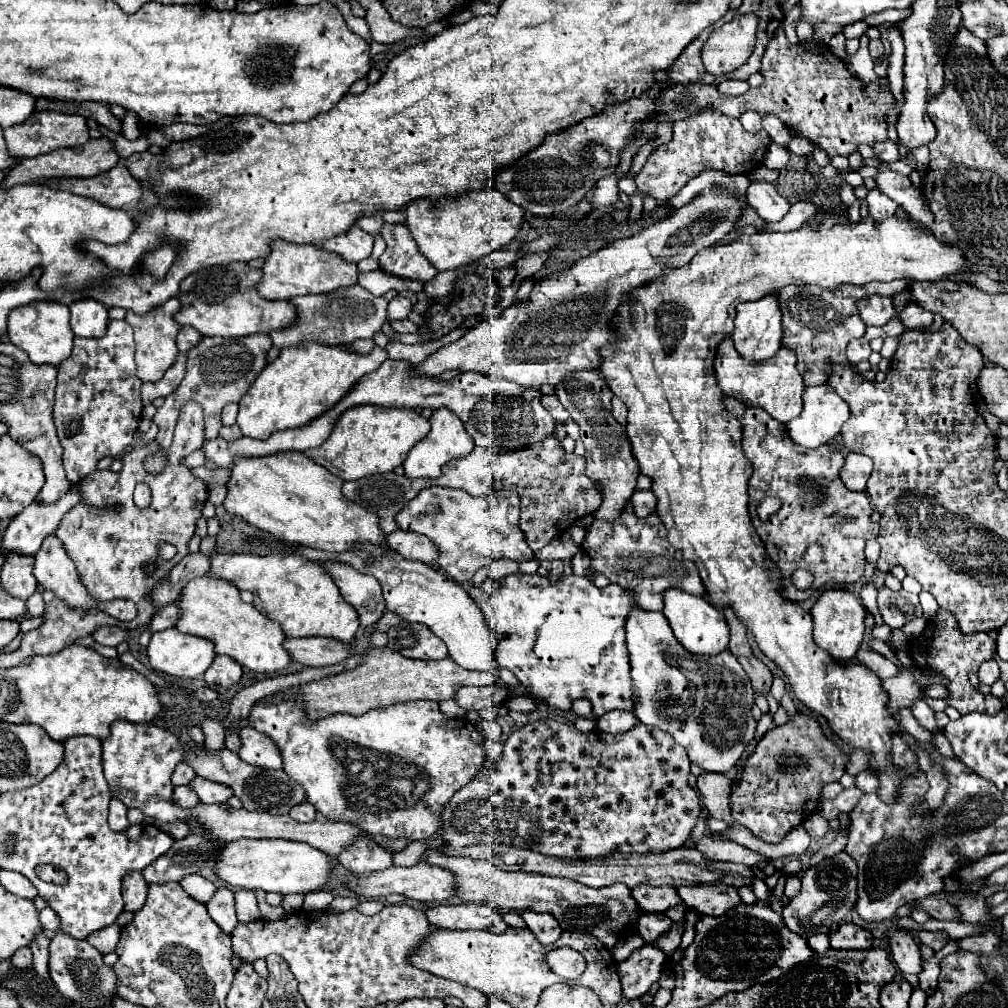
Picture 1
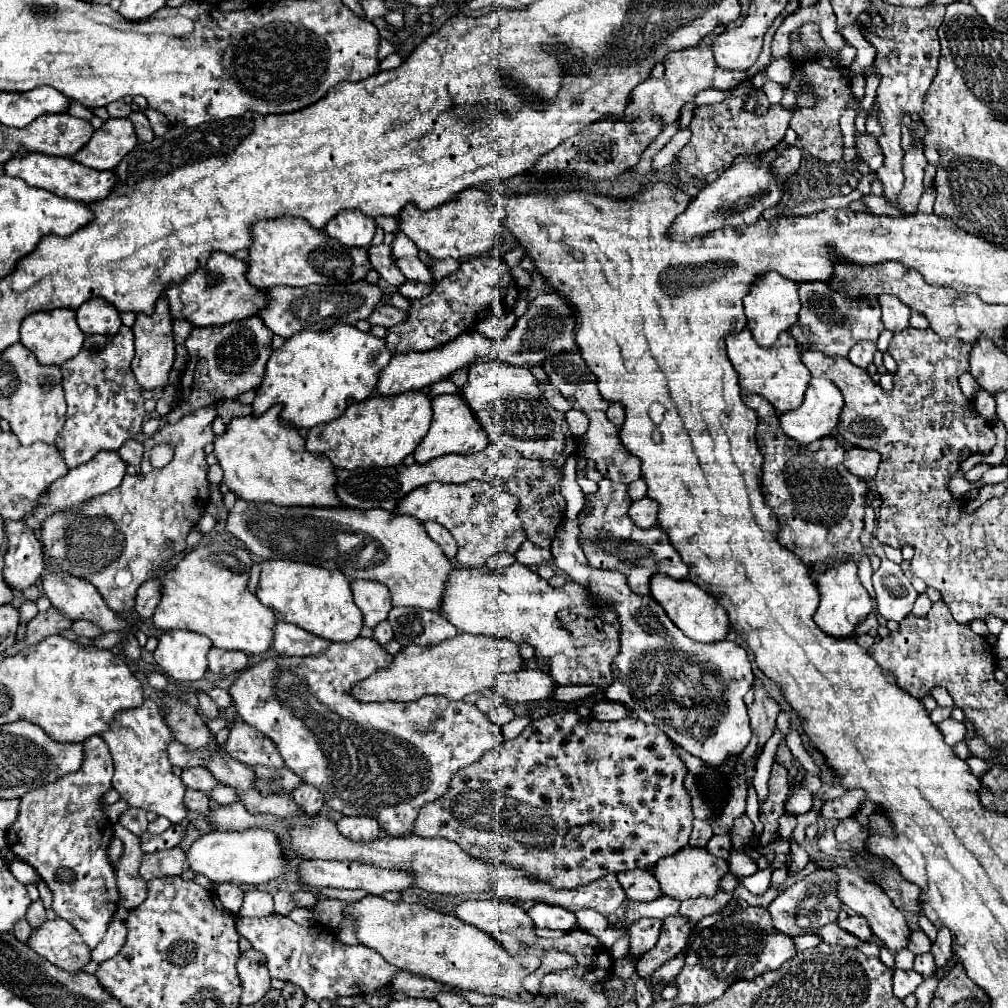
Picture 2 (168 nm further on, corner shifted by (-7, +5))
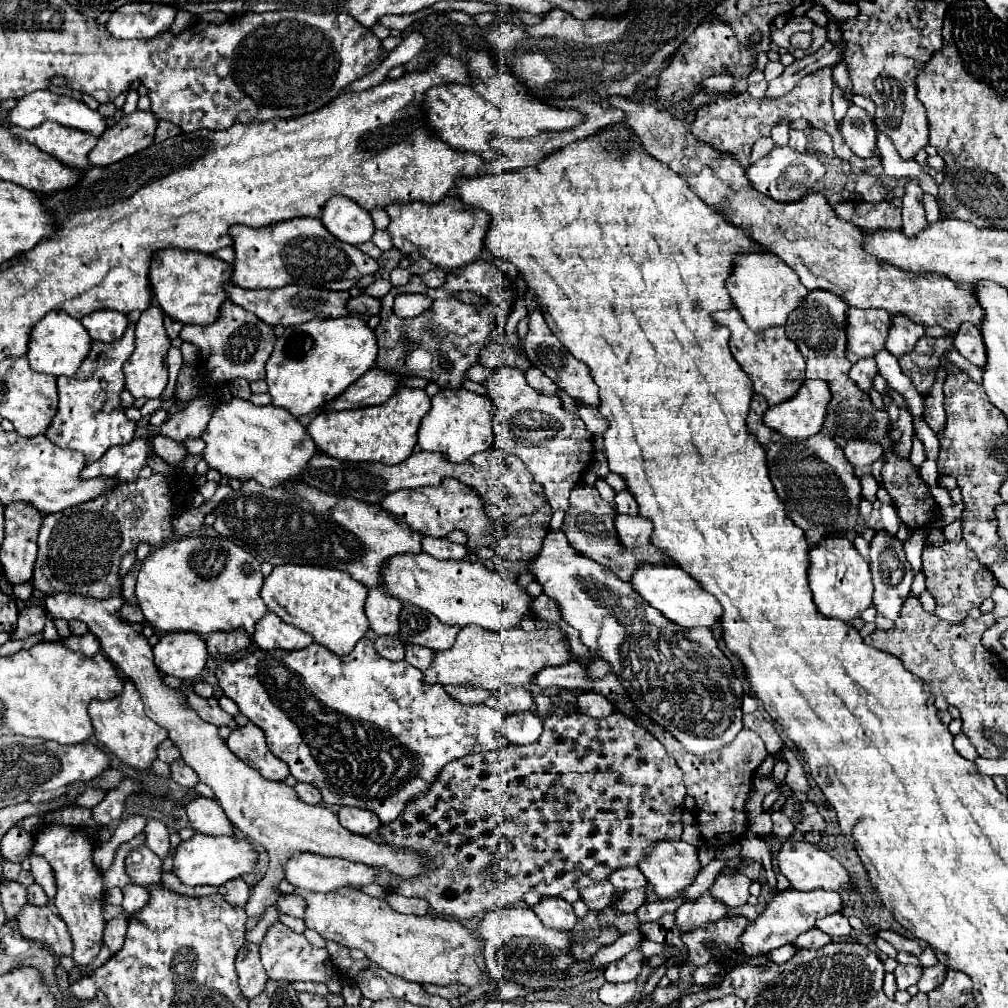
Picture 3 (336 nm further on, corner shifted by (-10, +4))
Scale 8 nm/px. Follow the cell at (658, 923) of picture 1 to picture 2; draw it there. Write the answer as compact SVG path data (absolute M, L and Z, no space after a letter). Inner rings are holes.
M641 918L629 926L629 954L633 956L633 962L637 962L637 958L641 958L645 950L651 950L657 944L659 930L661 920L657 918Z

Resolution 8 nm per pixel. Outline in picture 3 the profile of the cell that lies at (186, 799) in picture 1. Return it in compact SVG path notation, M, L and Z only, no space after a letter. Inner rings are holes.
M196 797L186 805L186 813L192 829L204 835L234 835L232 823L224 815L222 807L208 797Z

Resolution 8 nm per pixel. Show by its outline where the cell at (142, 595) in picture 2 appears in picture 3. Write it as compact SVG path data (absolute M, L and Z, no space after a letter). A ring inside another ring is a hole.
M124 603L122 609L120 609L120 617L130 621L130 623L144 623L144 615L140 611L138 605L130 605L130 603Z

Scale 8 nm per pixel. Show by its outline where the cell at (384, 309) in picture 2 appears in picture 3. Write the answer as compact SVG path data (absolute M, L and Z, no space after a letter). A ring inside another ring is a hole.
M362 293L362 295L358 295L358 297L352 297L352 303L350 303L350 307L352 307L352 311L356 311L356 313L368 313L368 315L380 315L380 311L382 311L382 303L380 303L380 299L376 299L376 297L372 297L372 295L366 295L366 293Z

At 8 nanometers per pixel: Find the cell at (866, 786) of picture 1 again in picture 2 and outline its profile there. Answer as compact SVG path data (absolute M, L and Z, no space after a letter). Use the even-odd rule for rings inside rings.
M849 790L847 794L843 794L841 798L835 798L835 800L827 800L819 814L823 818L835 818L835 820L843 820L843 818L849 818L857 806L863 802L865 794L861 790Z

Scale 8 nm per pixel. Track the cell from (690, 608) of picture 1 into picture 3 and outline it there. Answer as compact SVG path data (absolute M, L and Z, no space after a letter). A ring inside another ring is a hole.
M644 565L636 575L632 575L630 585L654 607L658 609L664 617L674 621L676 625L684 629L694 629L694 627L712 627L720 623L722 607L714 595L710 595L706 589L696 583L688 573L684 573L678 565Z

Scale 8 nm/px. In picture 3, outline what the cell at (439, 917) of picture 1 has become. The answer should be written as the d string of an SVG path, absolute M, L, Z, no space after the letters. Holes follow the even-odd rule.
M508 907L486 913L478 923L480 939L484 941L484 963L494 983L520 983L532 991L552 987L564 979L564 969L574 961L570 955L570 933L548 929L540 923L530 907Z

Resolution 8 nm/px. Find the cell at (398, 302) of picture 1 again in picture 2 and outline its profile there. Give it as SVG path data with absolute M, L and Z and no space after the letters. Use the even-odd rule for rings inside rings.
M407 280L405 284L399 286L399 294L403 294L405 298L423 298L431 292L431 284L425 284L425 282L415 282L415 280Z

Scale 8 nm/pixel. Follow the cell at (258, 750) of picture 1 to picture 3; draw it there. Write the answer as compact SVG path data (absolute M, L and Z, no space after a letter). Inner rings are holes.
M246 723L242 727L232 729L226 743L238 759L254 767L266 779L284 781L290 775L288 765L268 749L262 729L256 727L254 723Z

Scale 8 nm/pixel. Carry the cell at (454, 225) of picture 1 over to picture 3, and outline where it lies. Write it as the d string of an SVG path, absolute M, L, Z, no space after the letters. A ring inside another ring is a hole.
M444 197L436 205L426 203L396 203L396 207L386 207L390 215L388 233L392 243L402 253L418 251L438 267L464 267L480 259L484 251L484 235L488 233L492 215L464 203L460 197Z

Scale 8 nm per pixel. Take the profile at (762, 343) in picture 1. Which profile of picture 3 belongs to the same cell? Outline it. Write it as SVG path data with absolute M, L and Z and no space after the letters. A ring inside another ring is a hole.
M756 253L736 259L736 267L726 287L736 303L736 309L742 313L746 325L756 333L762 333L770 327L786 325L788 315L802 305L802 301L810 291L800 283L800 277L780 257Z

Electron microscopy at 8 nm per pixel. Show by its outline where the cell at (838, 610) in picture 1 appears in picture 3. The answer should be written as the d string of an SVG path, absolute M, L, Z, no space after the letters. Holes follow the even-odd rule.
M830 537L824 543L810 549L810 589L814 593L814 603L824 617L852 621L860 617L872 605L872 577L870 565L854 549L852 541L844 537Z

